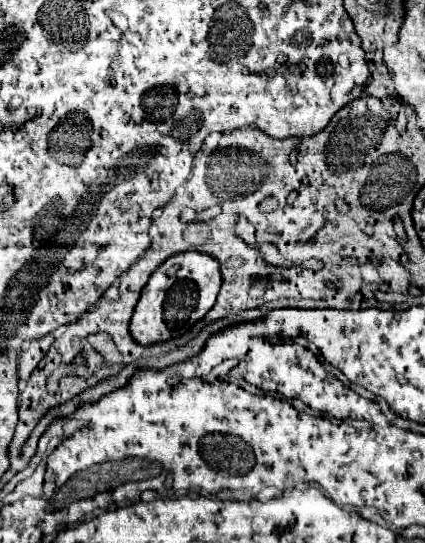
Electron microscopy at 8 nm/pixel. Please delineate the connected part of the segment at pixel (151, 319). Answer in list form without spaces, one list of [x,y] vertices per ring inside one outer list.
[[[188,250],[188,252],[178,252],[170,256],[166,262],[162,262],[154,274],[150,276],[148,284],[142,290],[142,296],[136,304],[132,322],[130,322],[130,332],[132,338],[142,344],[154,344],[162,340],[170,340],[186,332],[194,322],[206,316],[206,312],[214,306],[218,290],[222,284],[222,274],[220,274],[220,264],[214,260],[214,256],[198,252],[198,250]]]

